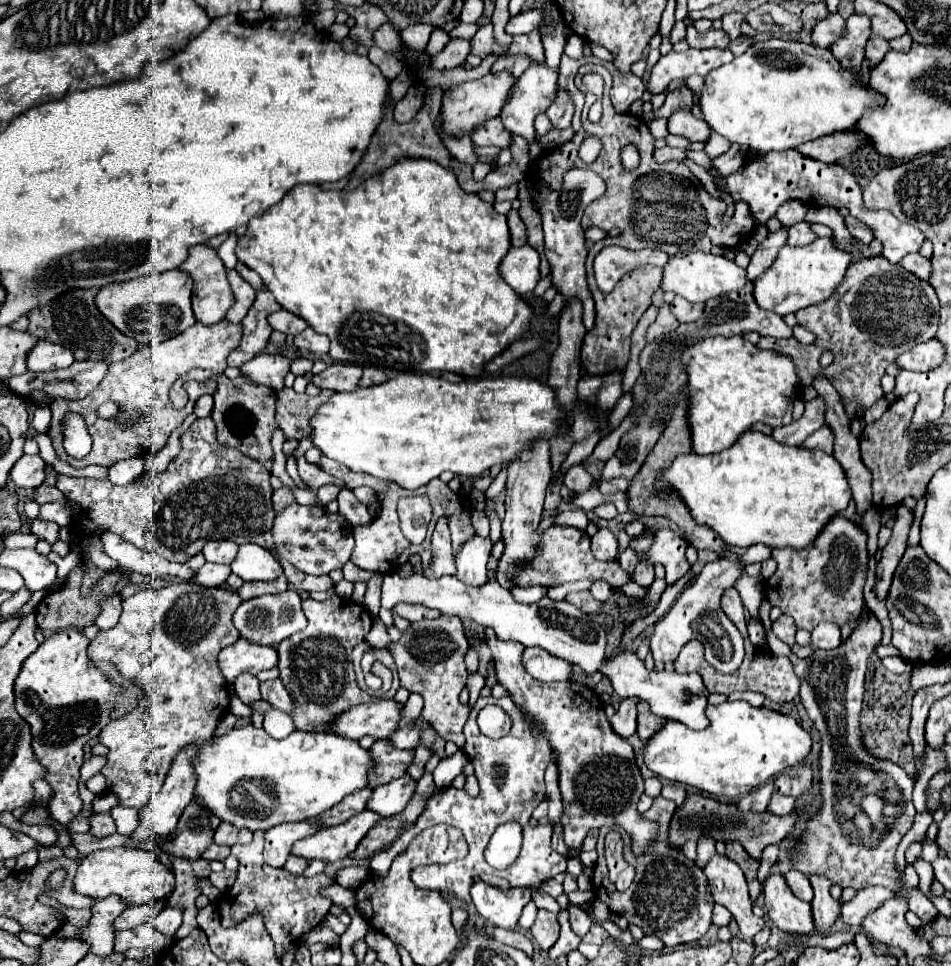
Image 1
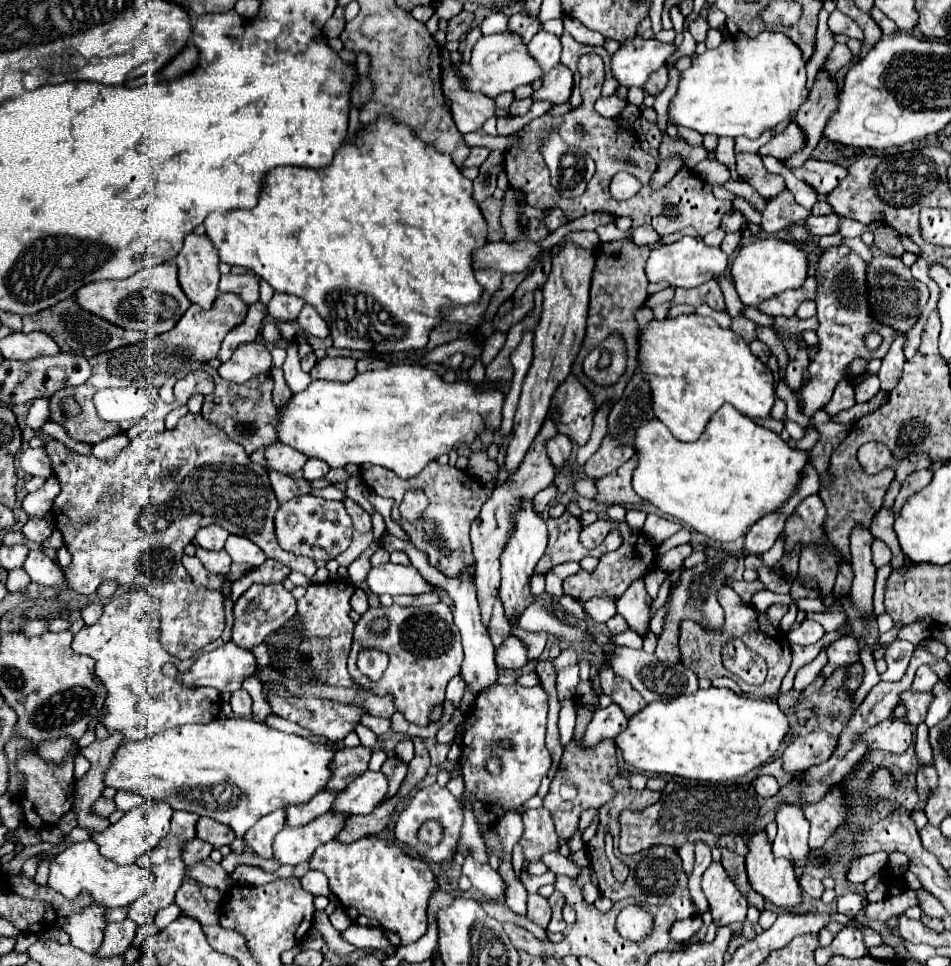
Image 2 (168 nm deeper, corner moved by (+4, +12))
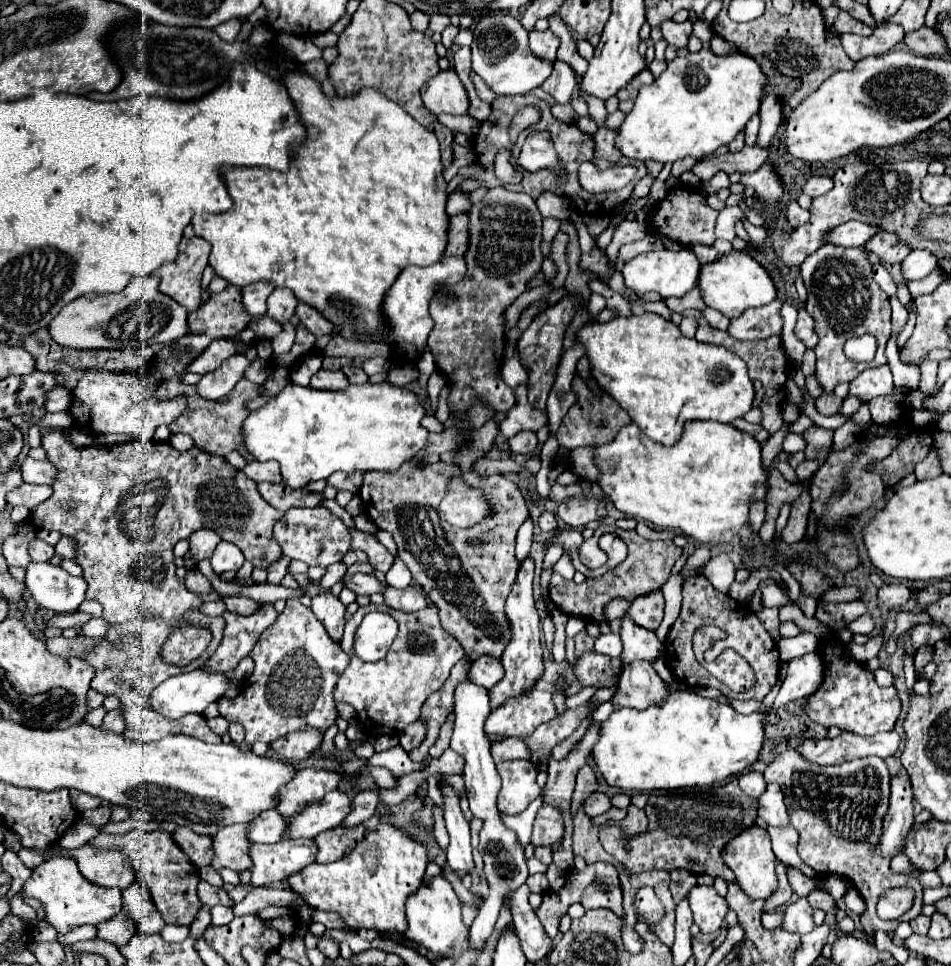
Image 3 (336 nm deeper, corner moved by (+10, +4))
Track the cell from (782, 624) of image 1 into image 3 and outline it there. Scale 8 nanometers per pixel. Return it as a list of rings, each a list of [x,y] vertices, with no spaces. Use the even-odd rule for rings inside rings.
[[[760,608],[756,612],[758,620],[762,622],[762,626],[768,630],[768,634],[778,642],[780,640],[780,634],[778,634],[778,626],[780,626],[780,620],[778,620],[778,608]]]

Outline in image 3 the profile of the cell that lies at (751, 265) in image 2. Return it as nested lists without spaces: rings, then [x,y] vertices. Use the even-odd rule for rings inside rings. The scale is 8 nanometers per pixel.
[[[732,250],[730,254],[722,254],[710,264],[702,264],[698,274],[698,290],[706,306],[722,312],[728,318],[736,318],[746,308],[764,306],[776,298],[776,288],[768,272],[746,252],[738,252],[738,250]]]

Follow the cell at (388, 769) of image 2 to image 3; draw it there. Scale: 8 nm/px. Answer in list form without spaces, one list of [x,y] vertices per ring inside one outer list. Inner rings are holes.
[[[368,790],[368,792],[356,794],[356,798],[352,800],[352,810],[342,820],[340,826],[362,824],[364,820],[368,820],[376,812],[376,806],[378,806],[378,790]]]

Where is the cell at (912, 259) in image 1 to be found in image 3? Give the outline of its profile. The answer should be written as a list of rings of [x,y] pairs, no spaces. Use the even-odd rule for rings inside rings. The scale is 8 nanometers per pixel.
[[[880,232],[872,242],[866,242],[866,248],[874,254],[878,254],[886,264],[900,264],[902,258],[912,252],[912,246],[900,238],[896,238],[890,232]]]

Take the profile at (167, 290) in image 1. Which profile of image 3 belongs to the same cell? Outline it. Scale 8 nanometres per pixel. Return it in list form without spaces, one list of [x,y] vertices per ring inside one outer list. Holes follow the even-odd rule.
[[[142,276],[142,278],[132,278],[130,284],[116,294],[80,296],[78,300],[66,304],[56,314],[56,318],[48,326],[48,332],[54,342],[74,350],[124,350],[124,348],[134,348],[134,344],[146,344],[146,346],[170,344],[188,334],[188,310],[184,310],[172,298],[160,294],[158,284],[160,284],[158,276]]]

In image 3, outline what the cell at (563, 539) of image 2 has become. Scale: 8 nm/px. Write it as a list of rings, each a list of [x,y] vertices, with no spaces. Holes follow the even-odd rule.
[[[566,528],[562,530],[558,536],[554,536],[550,542],[554,544],[560,544],[564,550],[568,550],[568,546],[580,546],[584,542],[580,530],[572,530],[572,528]]]

